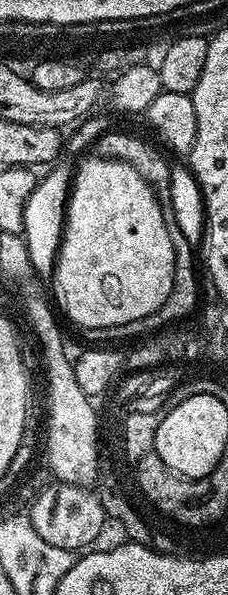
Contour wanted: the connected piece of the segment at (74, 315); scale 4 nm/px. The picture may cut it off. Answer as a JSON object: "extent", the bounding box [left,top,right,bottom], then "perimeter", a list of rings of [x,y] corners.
{"extent":[53,155,175,327],"perimeter":[[[91,155],[91,158],[80,169],[77,169],[70,187],[62,245],[59,248],[58,260],[53,272],[53,280],[55,279],[53,301],[56,306],[63,305],[64,311],[67,312],[68,322],[82,326],[117,327],[121,323],[133,323],[137,319],[145,319],[145,315],[153,315],[161,307],[161,303],[169,299],[169,291],[173,287],[173,275],[175,274],[175,248],[173,239],[169,239],[168,218],[163,217],[162,208],[164,209],[164,206],[156,197],[154,189],[149,187],[149,183],[145,183],[145,179],[128,161],[116,161],[113,157]]]}

